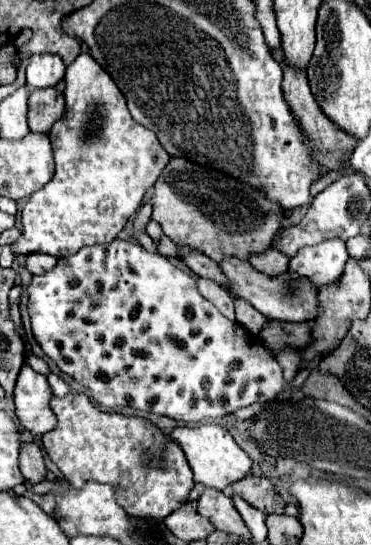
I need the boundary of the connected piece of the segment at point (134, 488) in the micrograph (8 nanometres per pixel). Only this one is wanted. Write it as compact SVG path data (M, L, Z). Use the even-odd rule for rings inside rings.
M71 392L65 398L51 398L49 406L57 416L57 426L41 438L43 448L49 454L49 458L57 464L57 468L63 472L65 480L71 486L83 488L83 484L87 484L87 480L111 484L111 486L119 488L119 492L115 494L115 500L129 512L129 516L135 516L135 518L163 520L171 512L175 512L183 504L187 504L189 492L195 486L193 472L191 472L179 444L175 444L157 426L153 426L151 422L141 420L141 418L127 418L117 412L113 412L113 414L103 412L97 406L93 406L85 394L75 394L75 392Z

